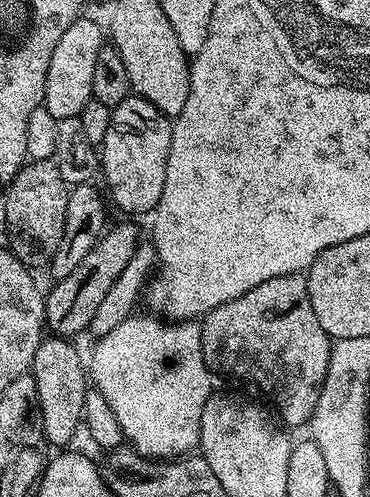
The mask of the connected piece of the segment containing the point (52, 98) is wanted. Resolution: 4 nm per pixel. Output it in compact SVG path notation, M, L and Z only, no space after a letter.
M81 16L62 32L62 40L54 48L54 56L50 56L50 68L46 72L46 88L44 89L44 101L42 103L55 118L79 118L80 113L86 108L88 101L92 100L92 89L94 88L94 63L98 61L98 52L106 45L106 34L92 18Z

